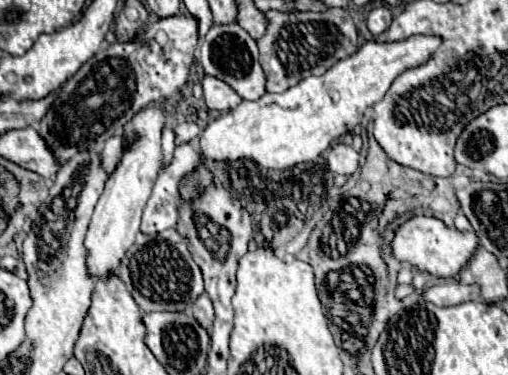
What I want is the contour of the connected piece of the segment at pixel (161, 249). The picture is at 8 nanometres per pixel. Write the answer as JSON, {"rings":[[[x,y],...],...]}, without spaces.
{"rings":[[[165,229],[159,235],[137,233],[135,243],[127,249],[121,259],[119,269],[115,271],[127,289],[131,291],[135,303],[141,311],[189,311],[193,301],[203,293],[201,269],[193,261],[185,239],[175,229]]]}

